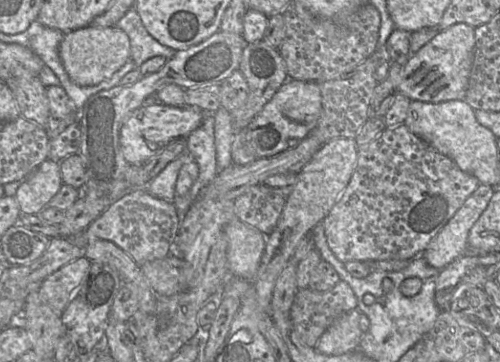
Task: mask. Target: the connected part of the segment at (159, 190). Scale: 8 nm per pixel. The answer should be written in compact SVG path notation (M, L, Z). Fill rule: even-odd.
M184 151L180 156L171 161L145 188L151 195L173 201L176 195L176 182L181 167L194 161L194 157L188 151Z

